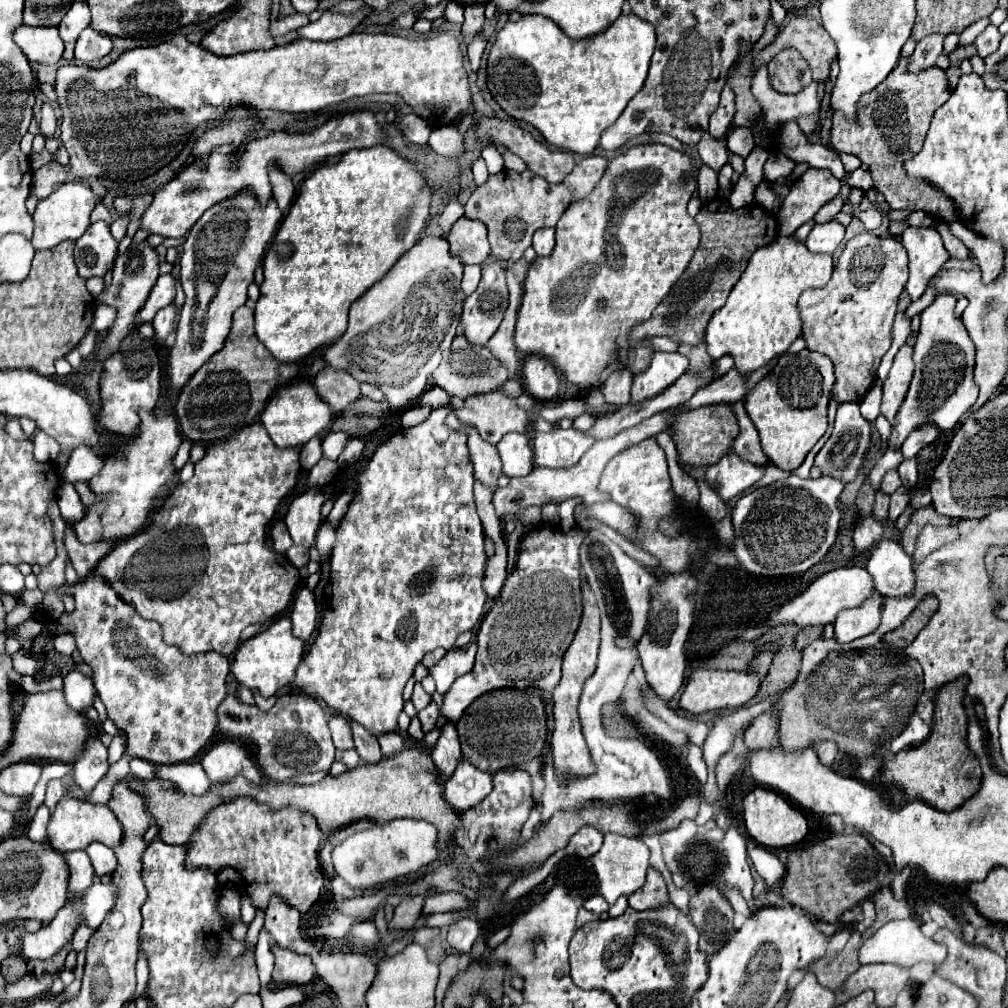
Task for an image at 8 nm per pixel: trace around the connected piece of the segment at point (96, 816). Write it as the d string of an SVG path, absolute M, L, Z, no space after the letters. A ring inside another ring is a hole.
M63 796L57 802L57 808L51 814L51 820L47 824L47 842L49 846L53 846L53 850L61 854L71 850L85 850L91 842L101 842L113 848L121 842L121 824L115 820L111 808L107 806L91 804L73 796Z

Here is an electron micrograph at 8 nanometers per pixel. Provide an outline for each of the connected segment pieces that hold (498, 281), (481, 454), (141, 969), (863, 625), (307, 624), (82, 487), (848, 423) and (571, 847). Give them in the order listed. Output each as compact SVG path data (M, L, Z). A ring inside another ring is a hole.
M491 262L483 266L483 278L477 290L465 300L463 328L471 344L487 344L497 332L505 308L509 304L509 290L505 282L505 270L501 264Z
M467 428L467 432L469 432L469 452L471 452L475 478L495 492L497 480L501 476L501 458L497 454L497 448L481 440L477 432L473 432L473 428Z
M139 952L139 960L137 960L137 996L143 994L143 990L147 988L147 980L149 980L149 964L147 958L143 956L143 952Z
M873 592L861 606L841 610L835 618L835 640L847 644L877 630L881 624L881 606L883 598Z
M301 588L297 592L297 598L291 610L291 622L293 622L293 636L307 640L313 634L317 626L317 604L309 588Z
M77 482L74 486L85 506L92 506L95 504L97 496L95 496L85 484Z
M841 402L839 408L837 408L837 418L835 418L833 434L829 436L829 440L825 442L825 446L817 454L815 466L819 466L823 474L839 478L843 482L855 480L857 470L861 466L861 458L863 458L865 450L869 448L869 432L871 432L869 422L861 416L859 404L857 402Z
M587 826L587 828L583 828L583 830L579 830L579 832L569 840L569 844L555 854L555 860L557 860L557 858L561 860L561 858L565 858L565 856L589 858L589 856L593 856L593 854L601 848L601 842L603 842L603 834L597 832L595 828L589 828L589 826Z

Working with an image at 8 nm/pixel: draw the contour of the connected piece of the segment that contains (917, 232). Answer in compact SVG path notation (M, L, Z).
M909 226L901 234L901 242L909 254L909 282L907 292L911 300L921 298L929 280L951 258L935 228Z

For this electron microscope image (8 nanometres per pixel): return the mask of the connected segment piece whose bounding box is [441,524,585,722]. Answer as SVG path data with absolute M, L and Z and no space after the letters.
M541 524L533 530L529 530L519 546L517 566L511 572L511 576L505 580L501 594L493 608L483 618L479 632L477 632L477 660L473 672L467 676L461 676L453 682L451 692L445 694L441 714L447 720L459 720L467 706L477 700L481 694L487 694L491 690L499 688L517 688L525 690L529 686L541 688L541 690L553 690L559 684L561 678L561 662L563 654L567 652L569 644L575 638L575 632L579 628L581 620L581 582L583 576L579 574L579 546L585 538L585 532L581 528L571 528L569 532L561 532L559 524Z

